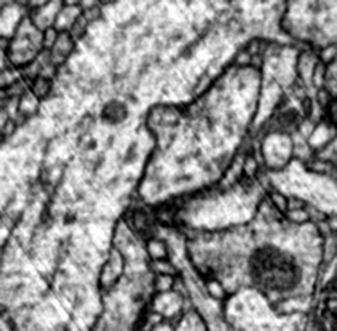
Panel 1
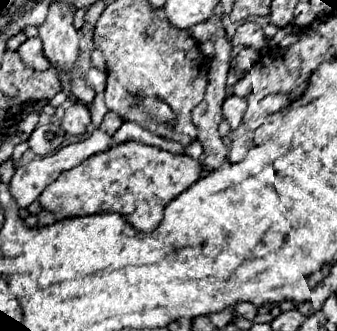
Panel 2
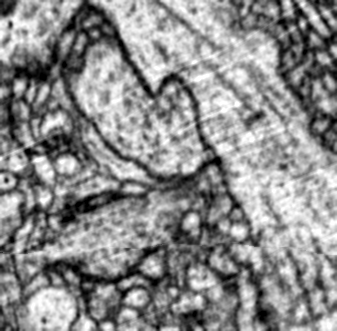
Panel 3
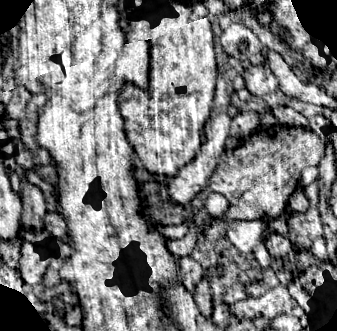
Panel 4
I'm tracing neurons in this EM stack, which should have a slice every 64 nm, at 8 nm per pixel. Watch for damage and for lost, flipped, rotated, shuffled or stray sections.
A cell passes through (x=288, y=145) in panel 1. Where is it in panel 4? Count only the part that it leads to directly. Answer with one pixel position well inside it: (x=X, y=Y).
(x=260, y=80)

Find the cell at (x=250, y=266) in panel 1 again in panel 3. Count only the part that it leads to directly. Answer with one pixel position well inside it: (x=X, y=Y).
(x=129, y=236)

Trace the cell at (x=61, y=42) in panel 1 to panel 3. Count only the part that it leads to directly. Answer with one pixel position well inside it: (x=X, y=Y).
(x=295, y=53)

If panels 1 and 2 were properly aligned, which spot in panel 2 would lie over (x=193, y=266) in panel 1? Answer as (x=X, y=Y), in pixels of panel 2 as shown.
(x=207, y=81)

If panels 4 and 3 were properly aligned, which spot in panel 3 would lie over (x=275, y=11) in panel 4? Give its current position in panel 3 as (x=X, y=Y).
(x=2, y=133)

